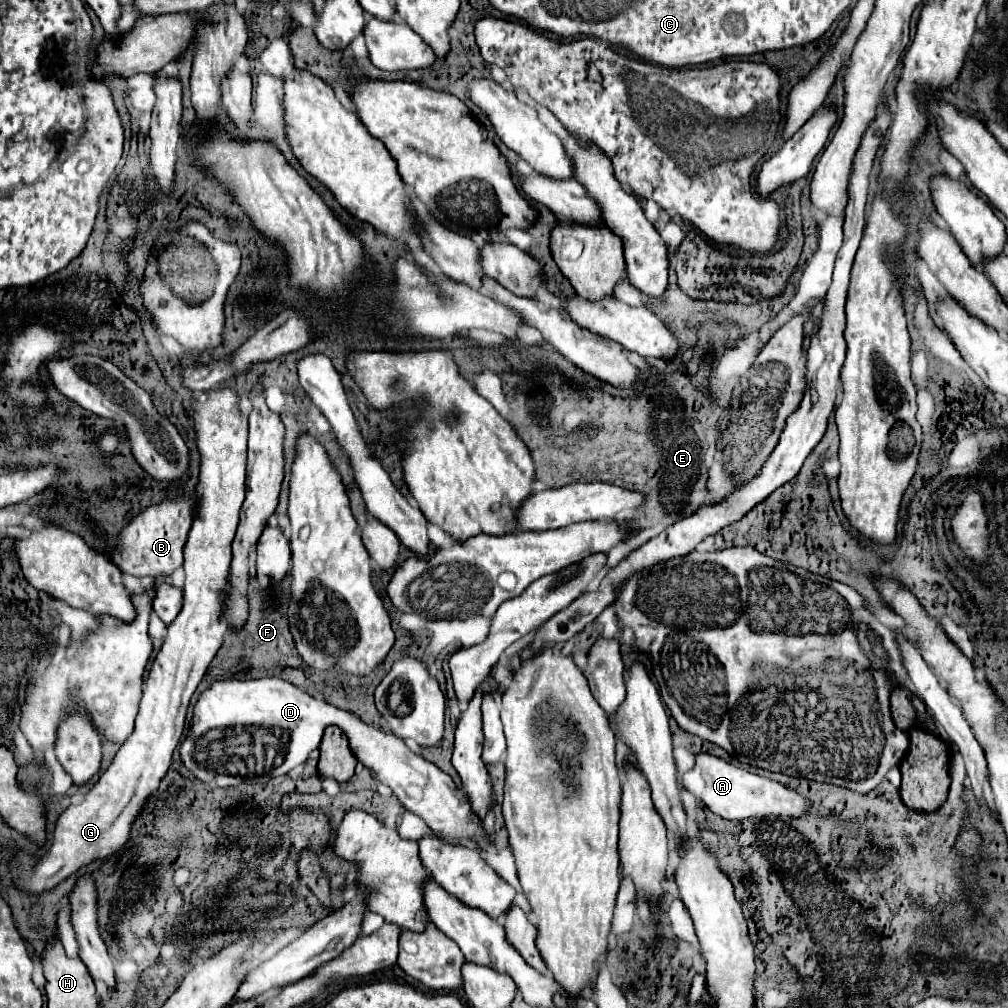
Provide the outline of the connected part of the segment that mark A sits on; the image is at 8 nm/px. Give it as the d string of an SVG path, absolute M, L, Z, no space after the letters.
M702 753L696 757L696 765L690 773L684 775L684 787L698 795L698 799L702 799L712 813L730 819L730 821L760 821L766 817L790 817L790 819L798 819L802 815L806 815L812 807L812 801L800 793L796 793L794 789L784 787L778 781L754 775L746 769L740 769L732 763L726 763L714 755Z

